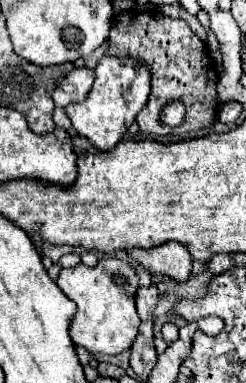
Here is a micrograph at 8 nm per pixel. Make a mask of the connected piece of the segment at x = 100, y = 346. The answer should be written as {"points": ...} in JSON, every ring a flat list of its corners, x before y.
{"points":[[106,258,100,260,96,268,84,264,64,268,56,284,76,304,76,314,70,320,70,338,74,344,84,346,90,354,120,354,132,346,140,318,134,306,138,276,128,262]]}

